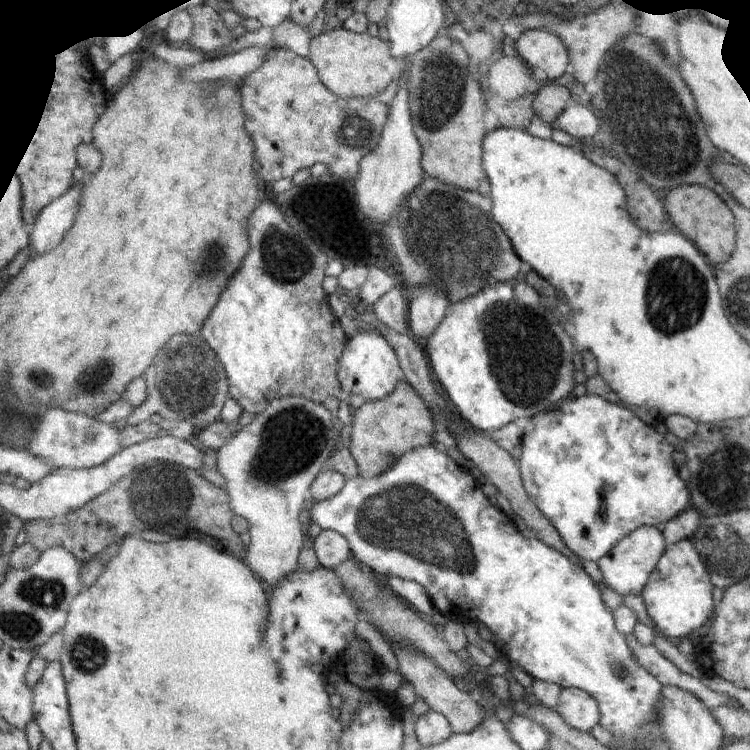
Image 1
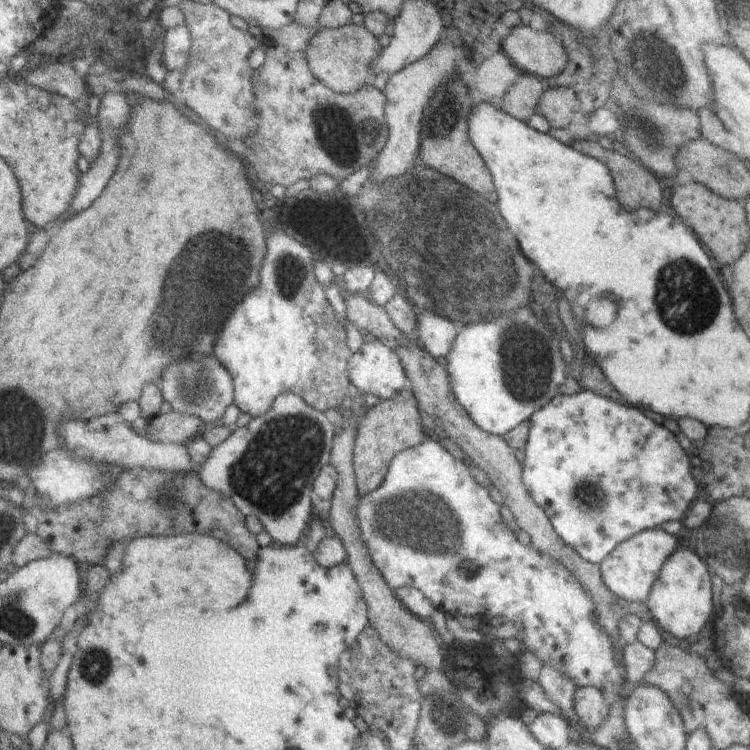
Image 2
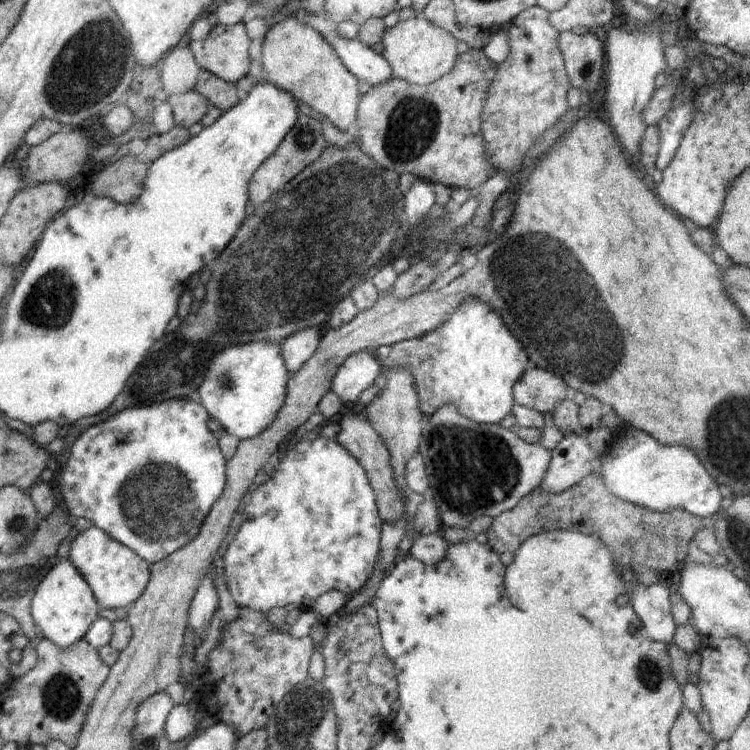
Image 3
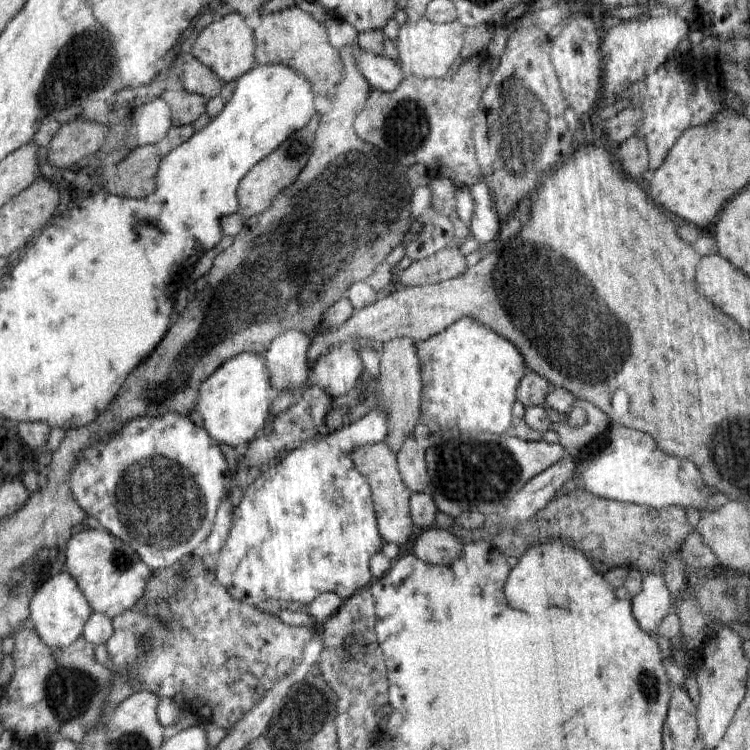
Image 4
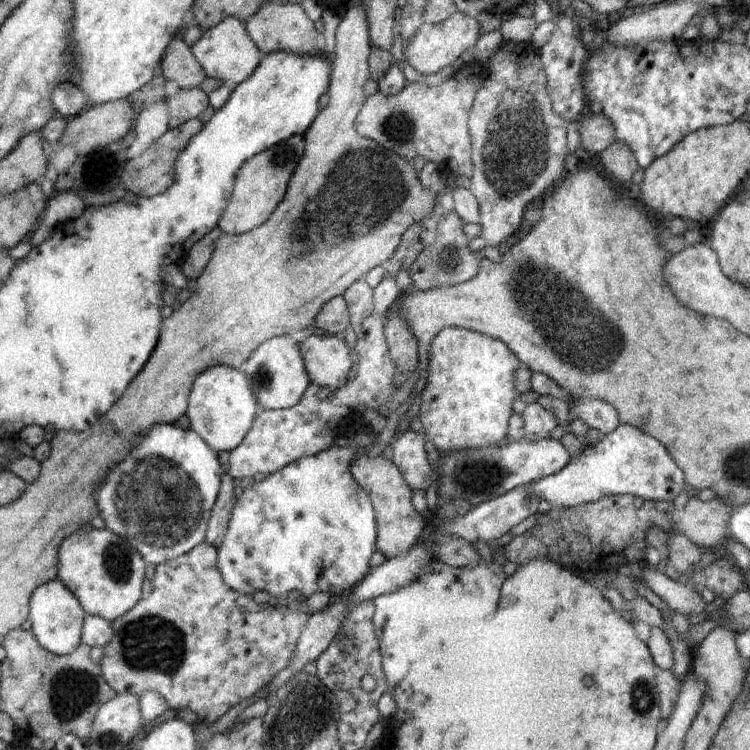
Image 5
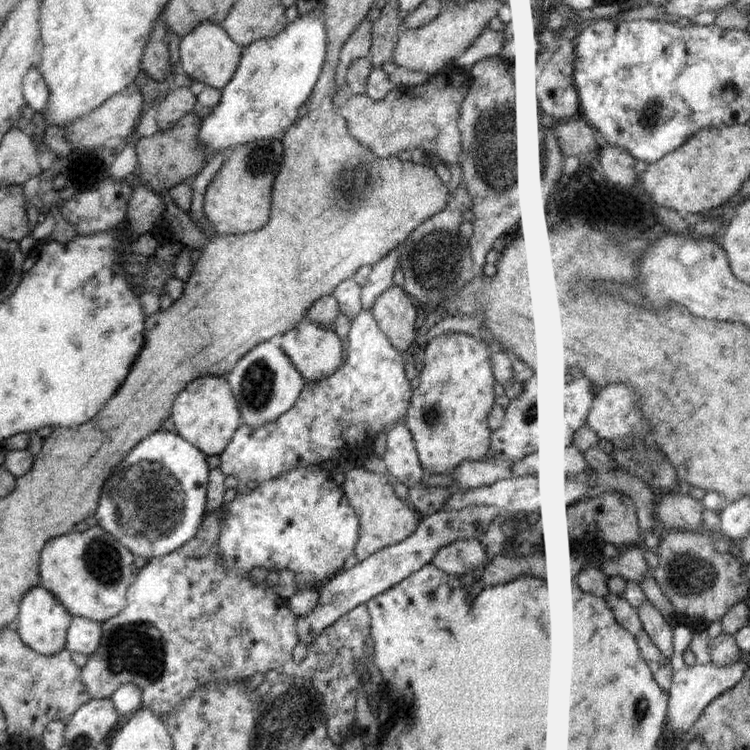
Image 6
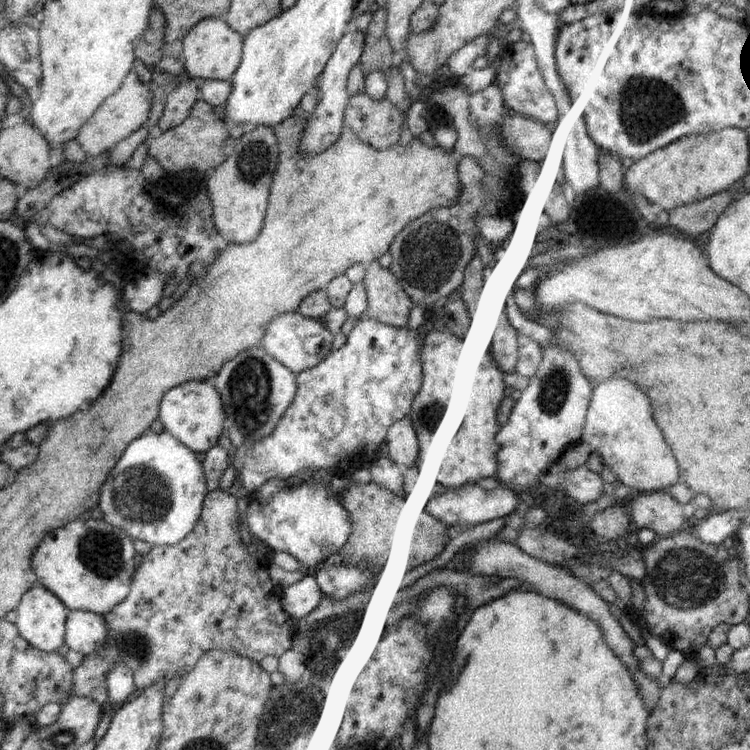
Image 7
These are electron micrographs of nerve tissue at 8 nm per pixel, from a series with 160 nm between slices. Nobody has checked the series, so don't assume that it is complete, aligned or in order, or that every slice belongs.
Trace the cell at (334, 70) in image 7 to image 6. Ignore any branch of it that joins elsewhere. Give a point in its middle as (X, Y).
(359, 46)

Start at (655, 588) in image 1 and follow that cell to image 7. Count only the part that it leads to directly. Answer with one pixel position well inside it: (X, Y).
(41, 618)

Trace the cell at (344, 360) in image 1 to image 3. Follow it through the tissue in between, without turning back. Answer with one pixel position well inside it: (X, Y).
(359, 371)

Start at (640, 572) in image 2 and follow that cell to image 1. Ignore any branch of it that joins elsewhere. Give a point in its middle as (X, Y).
(626, 566)

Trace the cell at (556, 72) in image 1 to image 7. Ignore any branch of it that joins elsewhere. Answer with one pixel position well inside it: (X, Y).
(212, 51)

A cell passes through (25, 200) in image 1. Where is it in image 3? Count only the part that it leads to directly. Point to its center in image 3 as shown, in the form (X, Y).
(728, 134)

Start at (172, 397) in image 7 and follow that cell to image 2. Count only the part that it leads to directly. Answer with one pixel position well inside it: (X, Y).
(500, 372)

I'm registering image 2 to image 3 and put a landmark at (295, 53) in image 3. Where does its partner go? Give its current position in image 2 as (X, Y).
(454, 53)

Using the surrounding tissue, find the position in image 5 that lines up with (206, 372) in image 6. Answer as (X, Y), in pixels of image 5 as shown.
(210, 372)

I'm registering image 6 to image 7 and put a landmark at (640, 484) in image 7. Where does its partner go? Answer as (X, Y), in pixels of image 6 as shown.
(639, 479)

